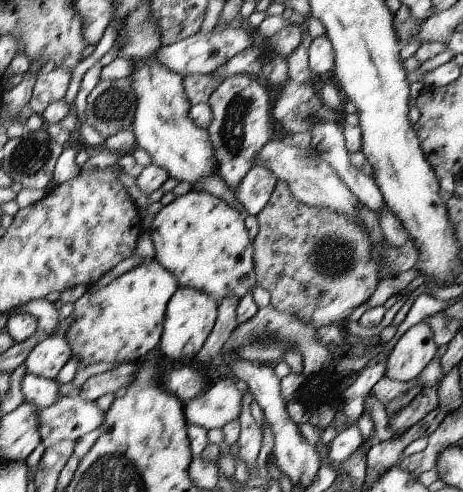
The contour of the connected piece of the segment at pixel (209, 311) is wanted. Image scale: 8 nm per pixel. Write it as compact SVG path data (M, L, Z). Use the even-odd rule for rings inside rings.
M179 288L167 302L165 310L165 322L163 322L163 332L159 340L159 350L163 356L169 360L179 360L179 362L191 362L201 346L205 344L207 336L213 332L215 320L217 320L217 300L205 292L199 290L189 290L189 288Z

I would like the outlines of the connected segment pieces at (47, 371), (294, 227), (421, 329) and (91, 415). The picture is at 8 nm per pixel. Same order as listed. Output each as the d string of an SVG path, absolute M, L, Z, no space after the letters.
M41 336L39 344L25 358L25 374L55 380L59 370L71 360L71 348L63 336Z
M277 180L267 206L257 214L257 222L259 232L253 240L255 278L257 286L269 292L273 310L297 316L305 324L319 328L333 322L343 322L357 306L367 304L379 284L379 264L371 258L371 240L365 234L365 226L329 208L301 204L297 198L293 198L289 186L283 180Z
M423 324L411 326L393 346L387 356L385 376L397 382L409 382L433 360L437 344L433 340L431 328Z
M81 396L77 398L59 398L53 406L49 408L37 408L37 418L39 418L39 436L41 436L41 446L49 448L59 442L75 442L81 436L93 432L103 424L103 412L89 402L83 402Z

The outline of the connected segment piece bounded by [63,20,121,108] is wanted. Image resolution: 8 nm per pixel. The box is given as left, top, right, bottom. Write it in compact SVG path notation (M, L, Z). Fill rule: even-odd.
M111 20L111 24L107 26L107 30L103 32L101 40L95 44L93 52L91 52L83 62L79 62L79 64L73 68L71 78L69 78L69 84L67 84L67 90L65 90L65 96L63 96L63 100L65 100L67 106L73 108L73 102L75 102L75 96L77 96L77 92L79 92L79 82L81 82L83 74L85 74L85 72L87 72L87 70L89 70L89 68L91 68L91 66L109 50L109 48L115 46L119 28L121 28L121 22L119 22L119 20Z

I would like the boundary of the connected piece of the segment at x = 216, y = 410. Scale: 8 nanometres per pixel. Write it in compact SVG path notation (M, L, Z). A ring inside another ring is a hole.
M231 380L211 382L201 394L183 404L183 416L189 426L201 426L209 430L221 430L227 422L237 420L241 414L243 394L231 384Z

